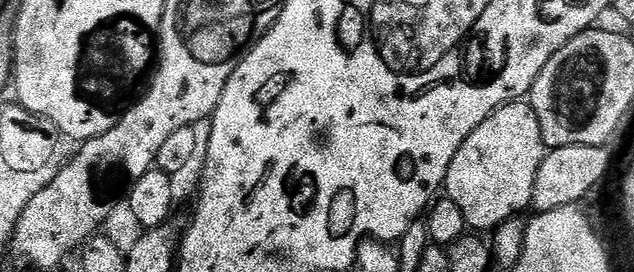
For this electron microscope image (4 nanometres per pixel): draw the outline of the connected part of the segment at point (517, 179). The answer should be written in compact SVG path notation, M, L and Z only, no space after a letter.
M531 103L504 104L490 114L454 154L444 179L447 199L462 210L469 229L495 230L512 217L519 217L531 205L534 178L546 155L542 126Z

